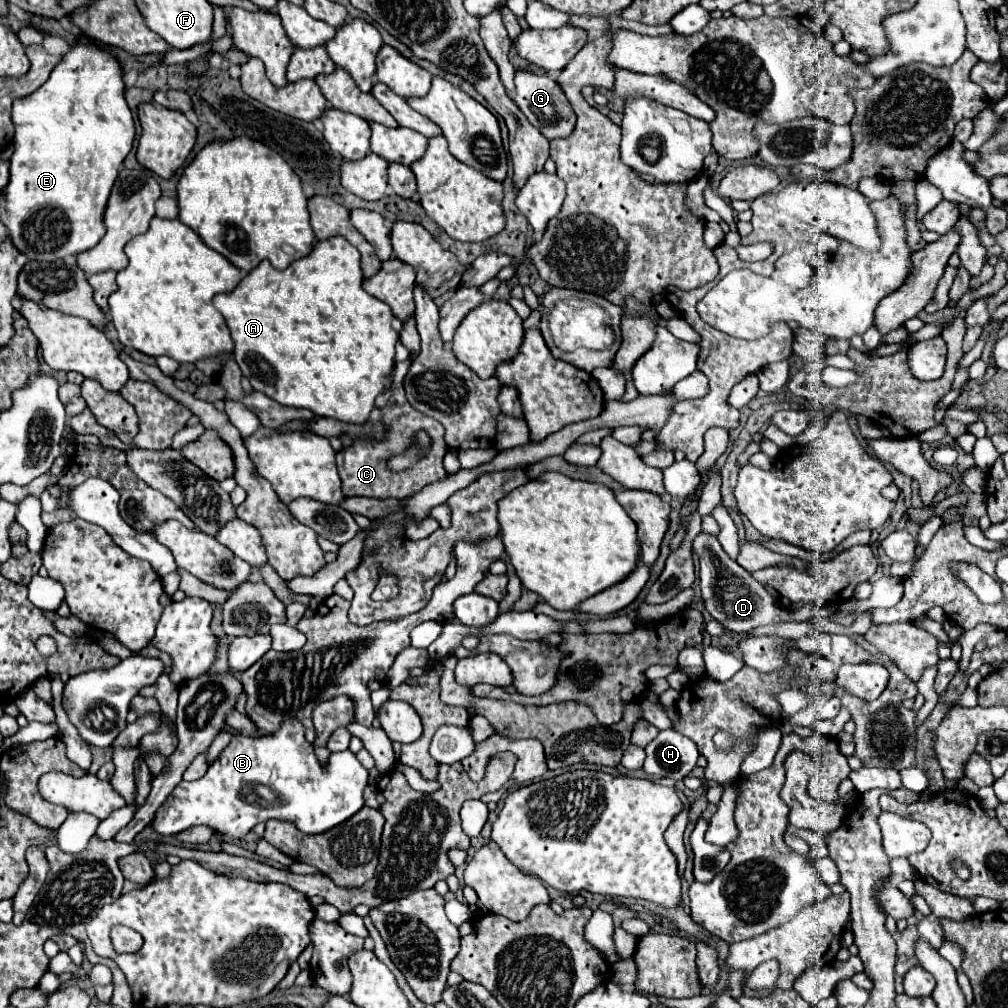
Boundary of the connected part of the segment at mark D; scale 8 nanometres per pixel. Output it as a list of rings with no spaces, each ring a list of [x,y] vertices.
[[[700,532],[692,544],[694,552],[700,558],[700,590],[706,612],[720,622],[728,632],[746,636],[750,630],[766,624],[784,622],[786,608],[778,606],[776,600],[770,596],[770,592],[752,578],[748,570],[744,570],[740,564],[736,564],[720,546],[716,536]]]

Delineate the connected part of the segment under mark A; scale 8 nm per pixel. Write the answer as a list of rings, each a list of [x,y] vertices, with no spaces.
[[[330,238],[326,242],[316,242],[310,256],[292,262],[286,270],[276,270],[268,260],[262,260],[256,270],[252,270],[248,276],[242,278],[242,282],[236,286],[236,290],[232,290],[230,294],[218,294],[214,298],[214,306],[226,318],[226,324],[228,324],[228,328],[232,332],[232,340],[234,340],[234,358],[238,362],[242,374],[250,380],[252,388],[258,392],[264,392],[268,398],[280,402],[282,406],[306,408],[306,410],[314,412],[314,416],[336,418],[340,422],[350,422],[350,424],[368,422],[370,412],[376,406],[376,396],[380,392],[384,392],[384,388],[386,388],[384,378],[390,376],[390,372],[394,370],[394,346],[400,336],[398,336],[398,330],[394,330],[394,326],[392,326],[394,314],[392,314],[390,306],[374,296],[370,296],[362,288],[362,280],[364,280],[364,276],[362,276],[362,268],[360,268],[360,252],[346,238]]]

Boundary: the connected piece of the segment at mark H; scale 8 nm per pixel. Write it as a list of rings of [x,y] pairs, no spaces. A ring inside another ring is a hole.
[[[668,728],[646,746],[644,772],[656,778],[684,780],[694,770],[698,756],[698,748],[690,738]]]

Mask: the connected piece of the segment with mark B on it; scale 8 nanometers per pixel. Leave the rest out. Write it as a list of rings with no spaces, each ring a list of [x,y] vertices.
[[[288,720],[280,726],[280,730],[262,736],[262,738],[242,738],[234,736],[230,744],[222,750],[218,760],[208,768],[208,772],[194,782],[182,782],[174,788],[174,792],[166,798],[166,802],[158,808],[152,828],[158,834],[174,836],[192,826],[210,826],[214,832],[242,838],[246,836],[258,822],[266,822],[270,818],[292,822],[304,834],[322,834],[340,822],[352,818],[362,806],[362,792],[368,784],[366,768],[356,760],[356,756],[346,750],[330,756],[328,766],[322,766],[314,754],[314,746],[304,738],[304,726],[296,720]]]

